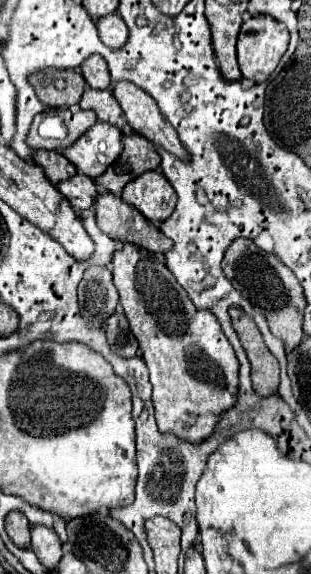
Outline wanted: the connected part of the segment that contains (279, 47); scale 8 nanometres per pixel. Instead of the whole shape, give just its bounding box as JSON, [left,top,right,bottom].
[237,16,289,82]

